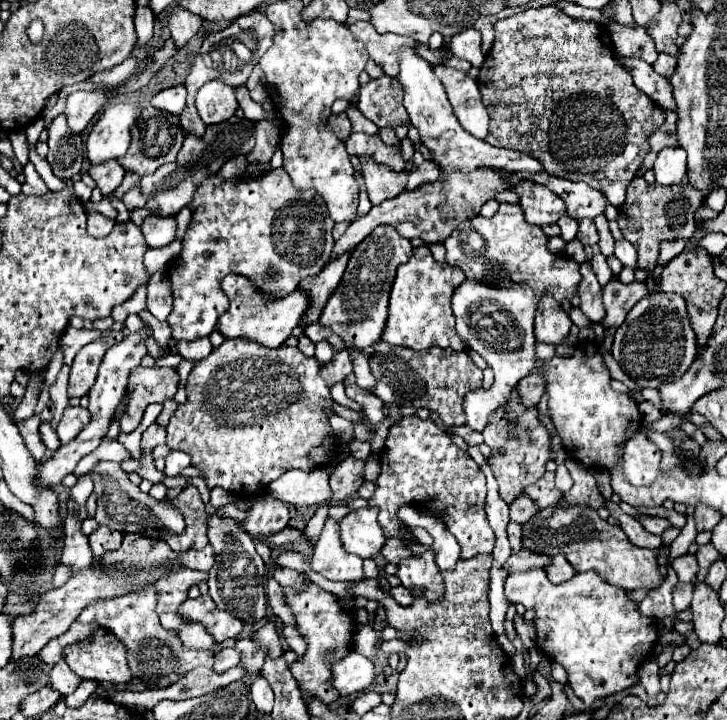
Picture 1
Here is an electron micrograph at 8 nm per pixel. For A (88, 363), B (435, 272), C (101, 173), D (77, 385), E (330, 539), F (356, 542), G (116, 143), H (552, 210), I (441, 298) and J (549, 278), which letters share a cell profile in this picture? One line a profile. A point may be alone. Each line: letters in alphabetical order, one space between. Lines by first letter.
A D
B I
C
E
F
G
H
J

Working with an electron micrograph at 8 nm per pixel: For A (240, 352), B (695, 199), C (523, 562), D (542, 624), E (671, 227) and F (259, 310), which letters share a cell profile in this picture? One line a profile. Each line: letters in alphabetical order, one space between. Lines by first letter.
A
B E
C
D
F

